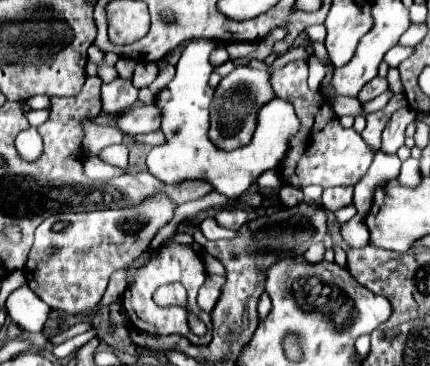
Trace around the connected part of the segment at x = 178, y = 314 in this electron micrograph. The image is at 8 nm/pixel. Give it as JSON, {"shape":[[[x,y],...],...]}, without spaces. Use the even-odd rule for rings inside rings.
{"shape":[[[166,241],[158,247],[158,257],[152,259],[148,265],[140,267],[132,279],[132,283],[126,287],[124,291],[124,297],[122,297],[122,305],[126,309],[126,313],[130,315],[130,323],[138,329],[138,331],[146,331],[146,333],[152,333],[152,335],[167,336],[170,333],[182,333],[184,337],[190,337],[190,341],[194,341],[196,345],[200,343],[210,343],[210,337],[212,337],[212,325],[210,325],[210,315],[208,313],[202,313],[202,309],[198,309],[196,305],[196,295],[198,295],[198,289],[202,287],[206,279],[206,269],[204,269],[204,263],[202,259],[198,257],[198,253],[190,247],[190,245],[182,245],[178,241]],[[164,283],[182,283],[188,291],[188,303],[186,307],[158,307],[154,301],[152,301],[152,295],[154,291],[164,285]],[[188,313],[194,313],[198,315],[204,325],[206,325],[206,335],[198,337],[190,331],[188,327],[188,321],[186,321],[186,315]]]}

